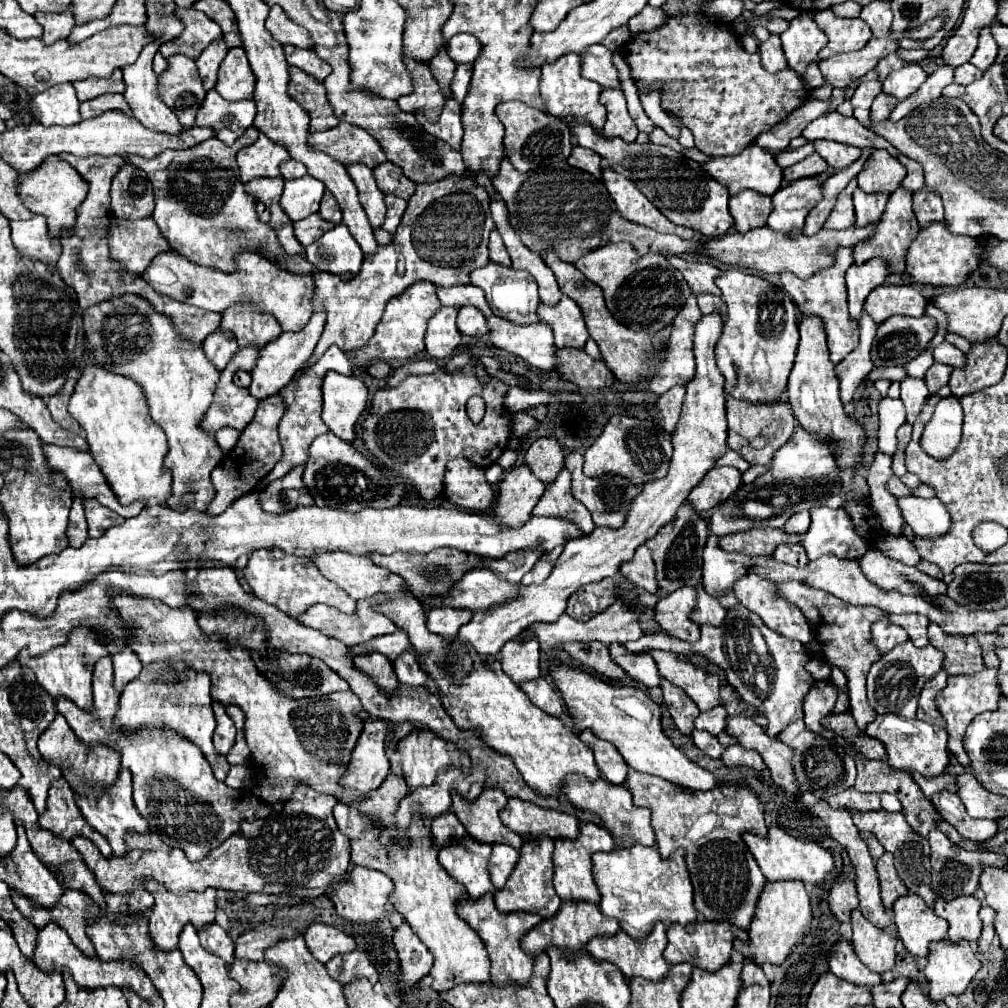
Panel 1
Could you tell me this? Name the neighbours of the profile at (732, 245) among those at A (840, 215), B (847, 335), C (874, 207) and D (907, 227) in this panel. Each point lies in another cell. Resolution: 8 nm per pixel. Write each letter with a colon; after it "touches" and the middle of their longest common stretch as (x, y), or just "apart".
A: touches (837, 229)
B: touches (820, 268)
C: touches (864, 226)
D: touches (866, 238)

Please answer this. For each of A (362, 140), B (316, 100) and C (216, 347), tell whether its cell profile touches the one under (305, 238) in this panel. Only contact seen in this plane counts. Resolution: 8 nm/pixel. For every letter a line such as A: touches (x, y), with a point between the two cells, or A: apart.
A: apart
B: apart
C: apart

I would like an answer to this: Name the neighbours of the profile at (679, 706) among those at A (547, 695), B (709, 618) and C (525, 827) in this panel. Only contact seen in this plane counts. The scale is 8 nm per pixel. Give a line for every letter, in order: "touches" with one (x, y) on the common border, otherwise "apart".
A: apart
B: apart
C: apart

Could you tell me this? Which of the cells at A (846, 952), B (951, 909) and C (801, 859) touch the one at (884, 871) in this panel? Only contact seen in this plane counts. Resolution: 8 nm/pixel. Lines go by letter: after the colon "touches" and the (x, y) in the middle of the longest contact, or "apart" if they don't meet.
A: apart
B: apart
C: apart

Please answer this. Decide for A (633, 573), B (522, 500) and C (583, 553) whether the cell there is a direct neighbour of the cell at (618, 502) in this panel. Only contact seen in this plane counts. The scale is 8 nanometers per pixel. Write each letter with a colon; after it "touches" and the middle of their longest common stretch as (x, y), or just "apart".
A: apart
B: apart
C: touches (627, 514)

